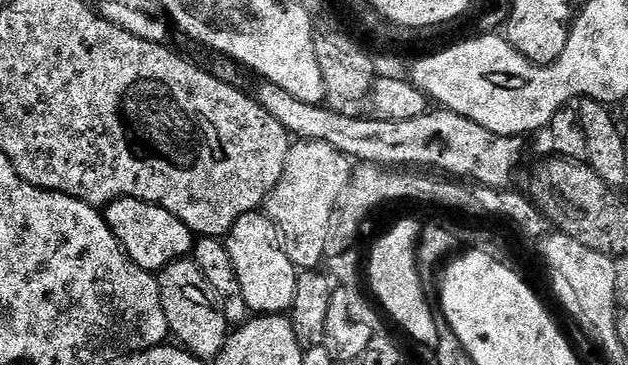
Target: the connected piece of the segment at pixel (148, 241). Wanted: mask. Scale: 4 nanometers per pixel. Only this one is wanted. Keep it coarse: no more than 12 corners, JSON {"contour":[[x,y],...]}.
{"contour":[[155,203],[107,204],[109,229],[141,269],[188,258],[196,236]]}

